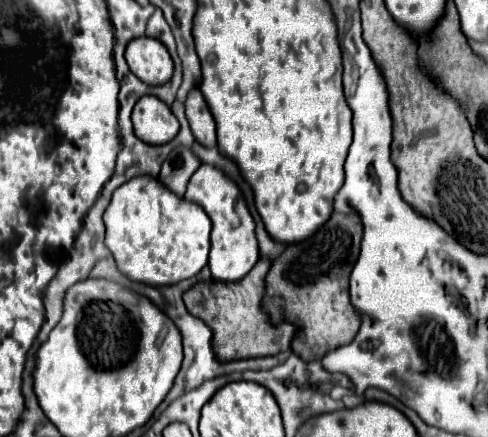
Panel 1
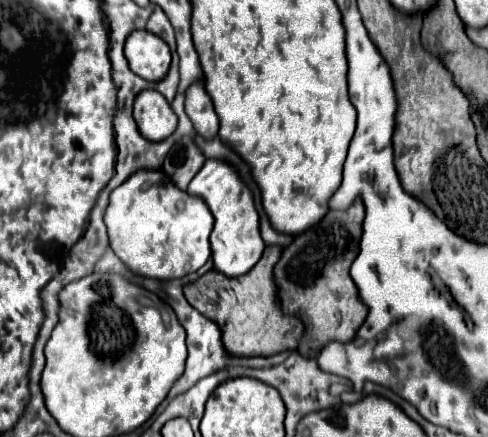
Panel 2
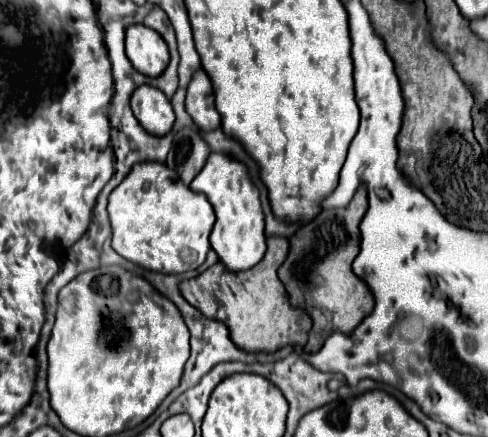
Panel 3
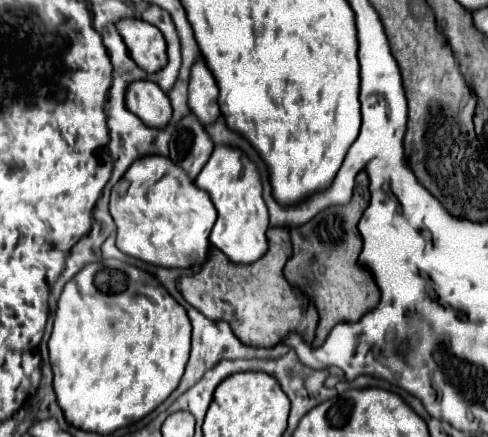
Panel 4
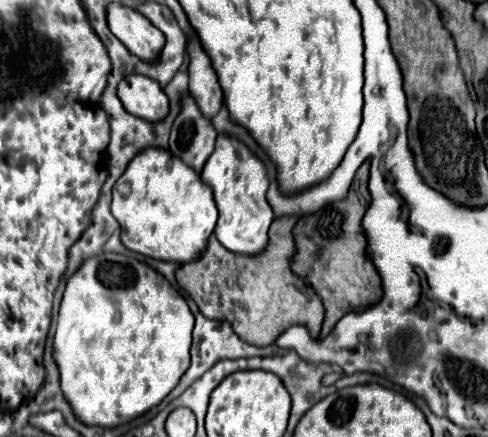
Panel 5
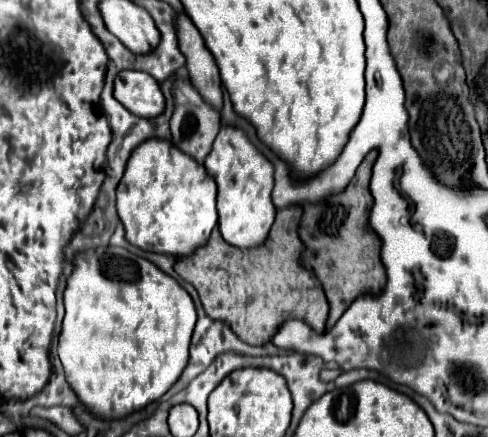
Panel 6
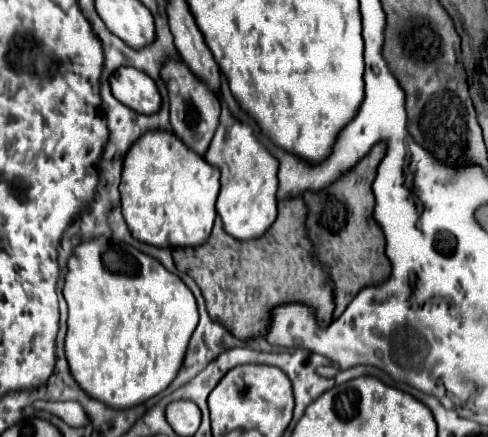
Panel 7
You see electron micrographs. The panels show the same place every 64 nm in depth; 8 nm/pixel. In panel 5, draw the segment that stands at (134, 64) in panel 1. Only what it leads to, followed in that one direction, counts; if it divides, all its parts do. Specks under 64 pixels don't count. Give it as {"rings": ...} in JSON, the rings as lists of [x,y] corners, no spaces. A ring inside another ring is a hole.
{"rings":[[[108,4],[108,28],[140,60],[158,60],[164,46],[164,34],[138,10],[124,4]]]}

